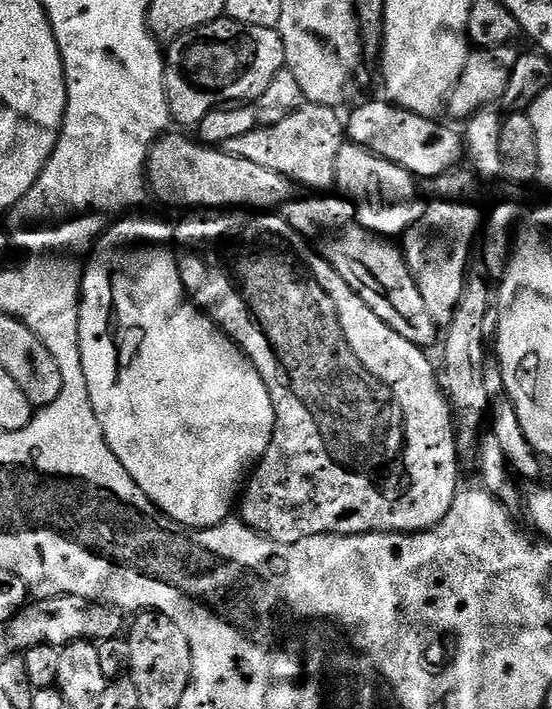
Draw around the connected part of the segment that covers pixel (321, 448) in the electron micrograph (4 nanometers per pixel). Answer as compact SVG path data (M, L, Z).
M212 210L207 214L188 214L174 228L174 244L178 249L180 277L189 300L209 316L216 325L244 351L248 361L258 370L266 390L270 390L270 402L274 406L274 434L266 454L260 459L246 481L242 499L238 504L238 516L261 536L274 542L293 544L311 536L361 536L367 532L427 532L446 514L454 502L460 484L462 457L456 450L456 422L452 406L442 391L437 365L428 361L429 353L414 342L406 342L402 334L395 332L326 262L324 257L304 237L297 234L279 214L263 210Z

